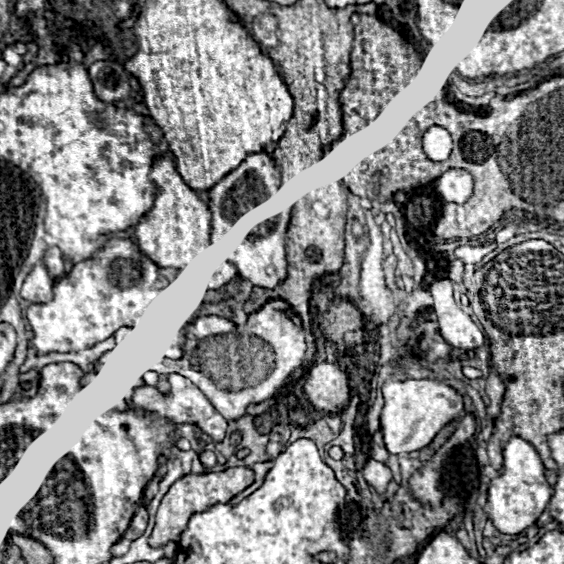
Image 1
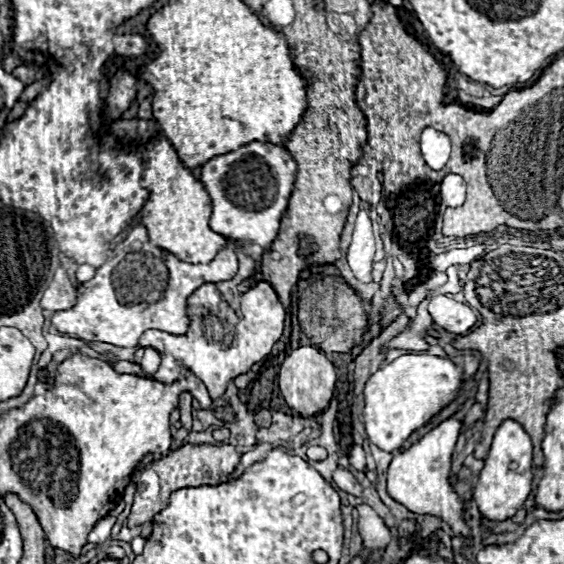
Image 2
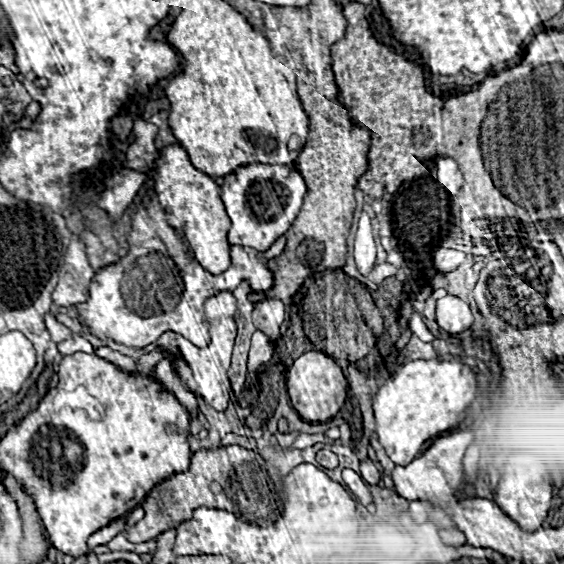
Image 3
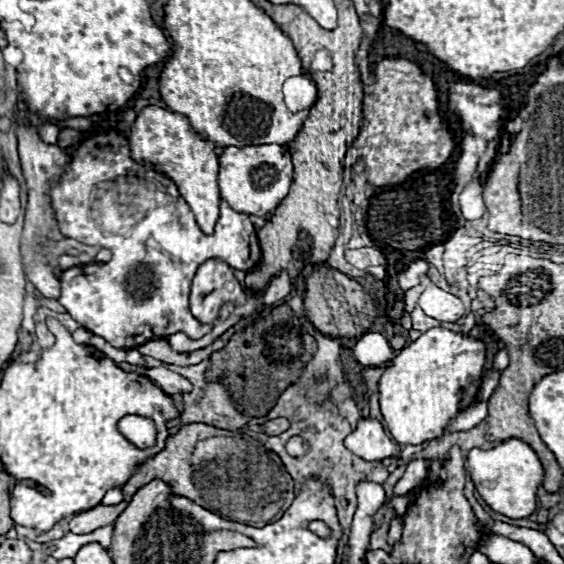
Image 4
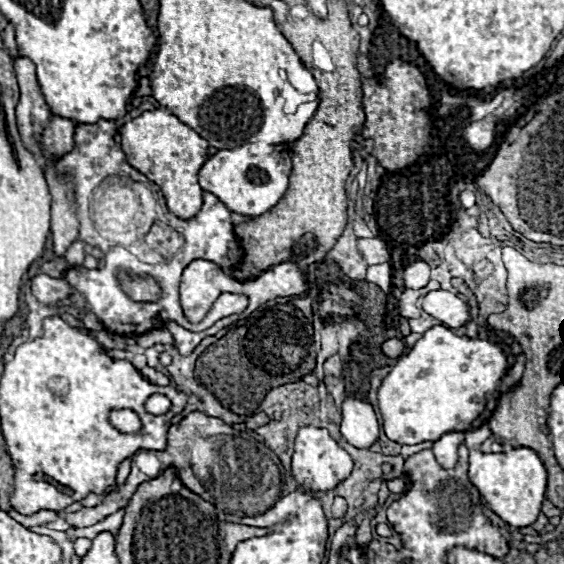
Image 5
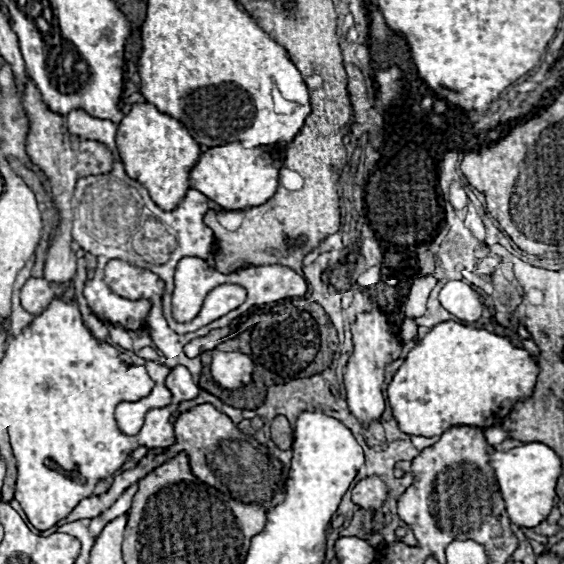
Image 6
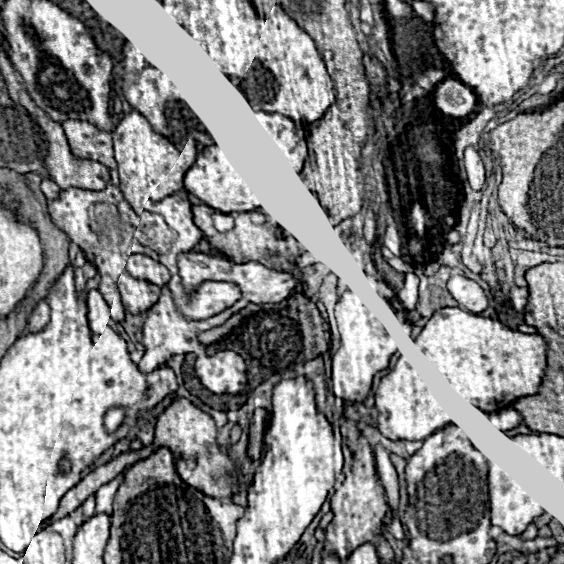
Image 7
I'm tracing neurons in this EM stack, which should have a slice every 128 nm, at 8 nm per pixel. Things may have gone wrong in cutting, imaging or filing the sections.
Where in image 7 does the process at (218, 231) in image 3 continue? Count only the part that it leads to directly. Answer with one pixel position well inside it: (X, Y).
(150, 169)

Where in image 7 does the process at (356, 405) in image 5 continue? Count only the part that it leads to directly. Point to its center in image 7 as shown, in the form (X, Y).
(370, 334)

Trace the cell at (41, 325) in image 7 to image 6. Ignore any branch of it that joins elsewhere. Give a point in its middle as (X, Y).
(37, 294)

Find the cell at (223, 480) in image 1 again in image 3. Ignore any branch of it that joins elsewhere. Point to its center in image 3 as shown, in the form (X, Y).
(205, 484)

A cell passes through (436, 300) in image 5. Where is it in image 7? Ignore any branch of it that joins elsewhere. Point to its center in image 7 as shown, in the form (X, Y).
(470, 295)

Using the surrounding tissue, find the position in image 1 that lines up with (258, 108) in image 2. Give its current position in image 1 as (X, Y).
(250, 115)

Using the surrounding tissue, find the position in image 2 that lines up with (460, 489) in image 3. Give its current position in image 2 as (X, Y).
(442, 482)

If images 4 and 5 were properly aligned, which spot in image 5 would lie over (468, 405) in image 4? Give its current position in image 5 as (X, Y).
(473, 414)

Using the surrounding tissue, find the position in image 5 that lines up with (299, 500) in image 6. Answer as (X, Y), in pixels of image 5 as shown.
(290, 503)

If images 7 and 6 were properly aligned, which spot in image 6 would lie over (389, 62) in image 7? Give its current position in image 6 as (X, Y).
(370, 80)

